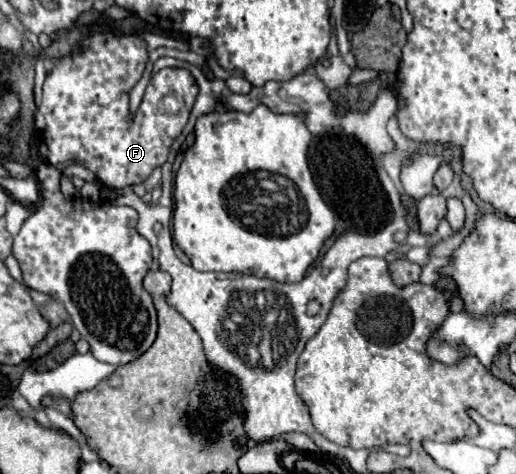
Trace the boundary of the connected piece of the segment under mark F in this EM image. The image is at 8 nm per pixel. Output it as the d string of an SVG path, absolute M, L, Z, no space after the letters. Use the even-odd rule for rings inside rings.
M98 27L92 29L90 35L80 41L80 51L62 57L46 75L42 87L42 105L36 113L36 129L40 133L38 149L42 157L50 165L76 161L82 167L90 169L96 179L110 189L138 185L146 181L156 167L164 165L170 153L170 145L188 123L190 109L198 95L198 87L188 69L162 69L156 73L156 77L152 77L142 97L142 105L132 115L128 107L128 93L140 81L146 61L148 49L146 41L140 35L110 33L108 37L104 37L102 33L98 35Z

